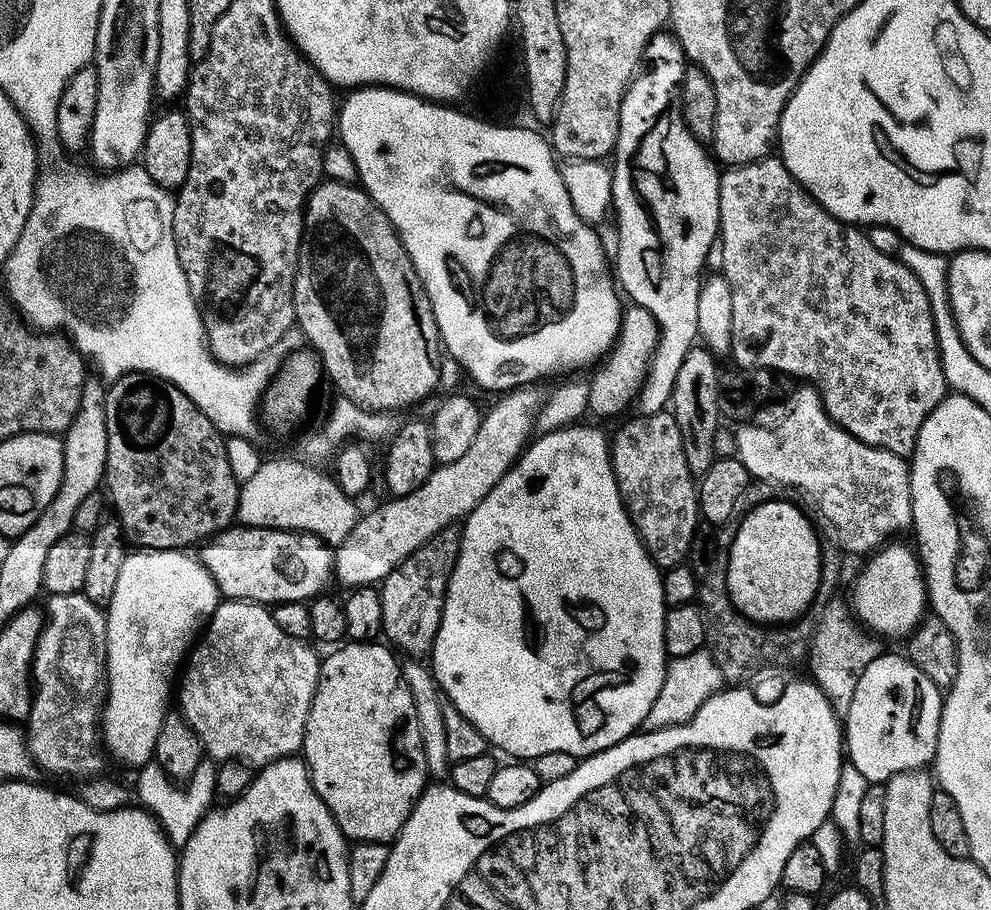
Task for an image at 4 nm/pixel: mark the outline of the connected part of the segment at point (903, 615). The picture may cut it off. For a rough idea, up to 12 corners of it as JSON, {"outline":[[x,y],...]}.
{"outline":[[917,553],[867,557],[850,612],[877,637],[907,638],[926,615]]}

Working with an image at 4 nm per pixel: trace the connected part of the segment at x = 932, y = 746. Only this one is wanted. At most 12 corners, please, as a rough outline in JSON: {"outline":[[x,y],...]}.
{"outline":[[907,655],[862,670],[842,720],[874,784],[936,758],[941,689]]}

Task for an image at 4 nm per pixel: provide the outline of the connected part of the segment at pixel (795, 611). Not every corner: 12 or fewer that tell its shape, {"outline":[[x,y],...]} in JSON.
{"outline":[[788,498],[746,513],[728,593],[761,626],[818,596],[821,545]]}

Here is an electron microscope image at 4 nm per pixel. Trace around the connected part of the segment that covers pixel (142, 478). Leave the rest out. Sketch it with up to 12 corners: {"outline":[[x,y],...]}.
{"outline":[[107,385],[103,483],[129,545],[233,527],[225,437],[178,386]]}

